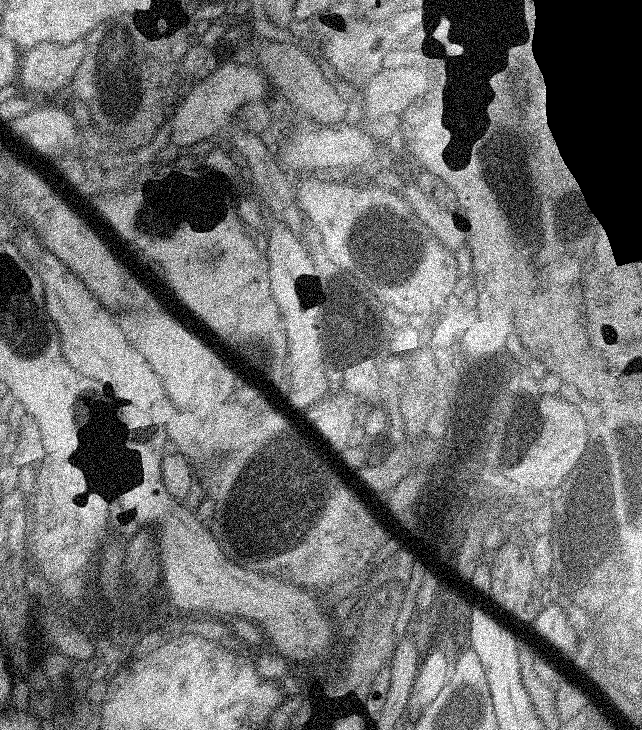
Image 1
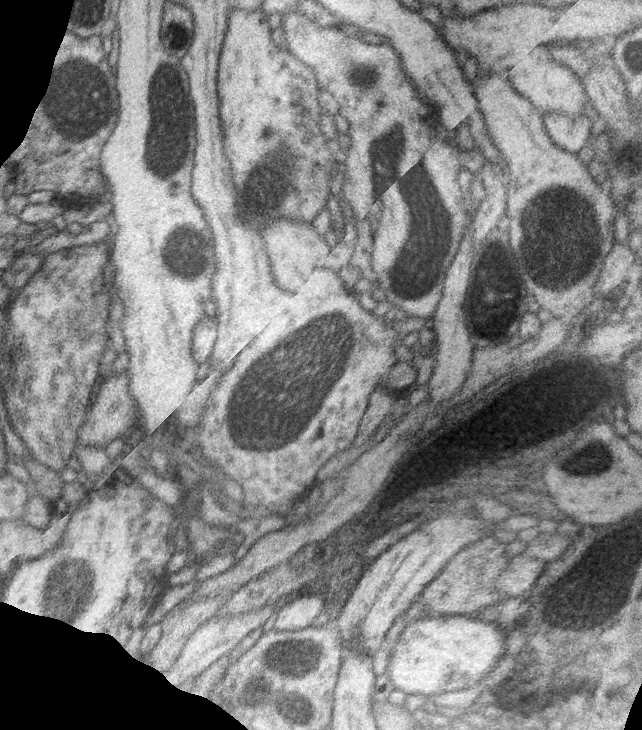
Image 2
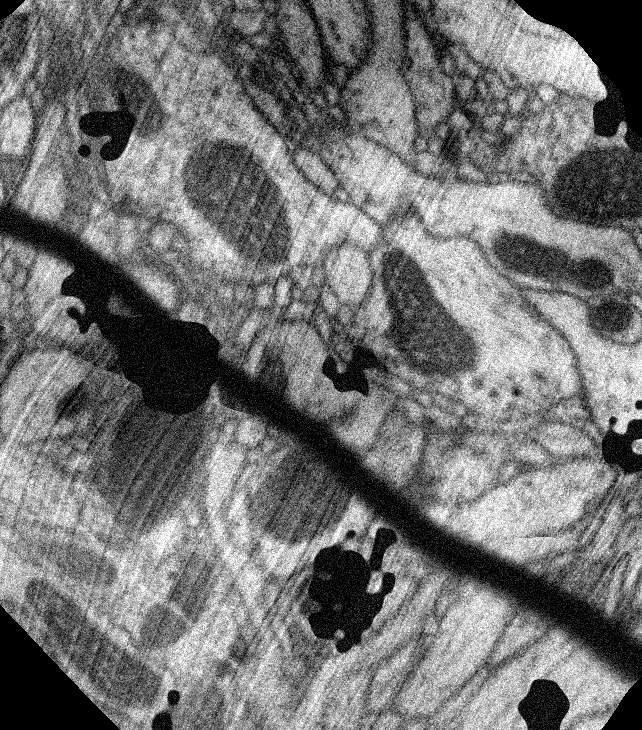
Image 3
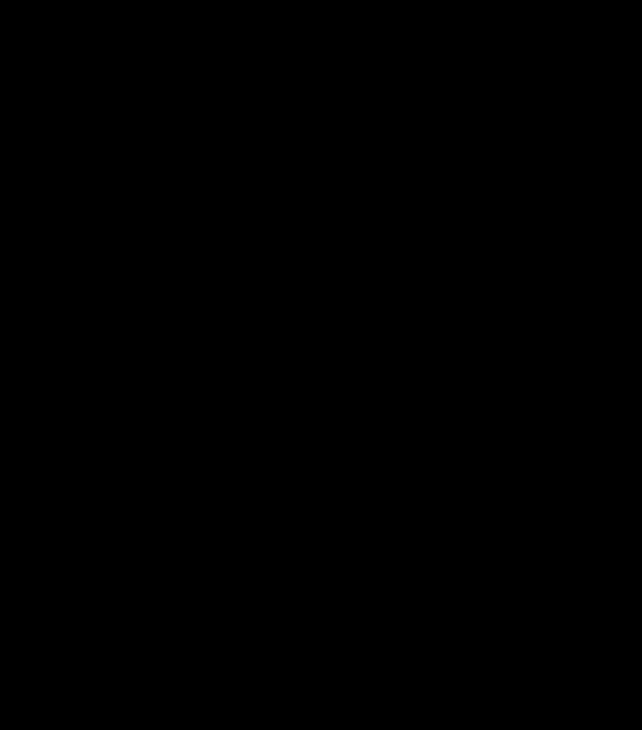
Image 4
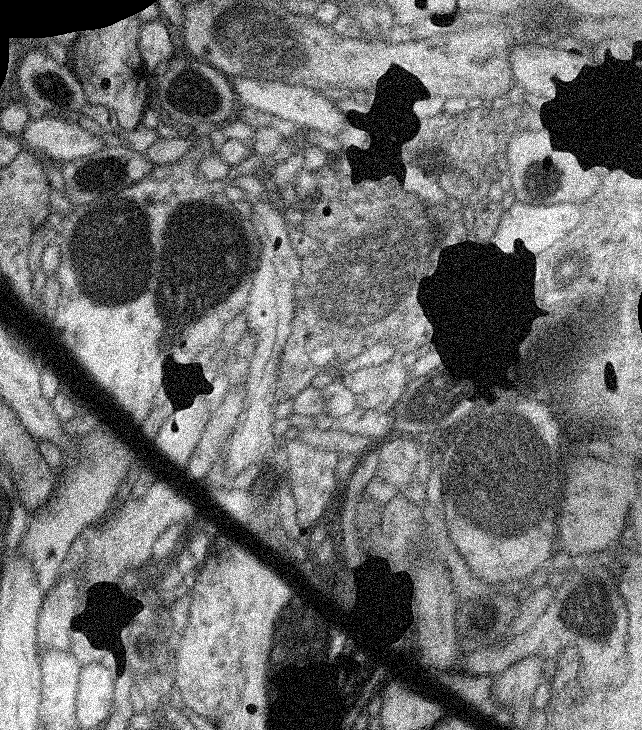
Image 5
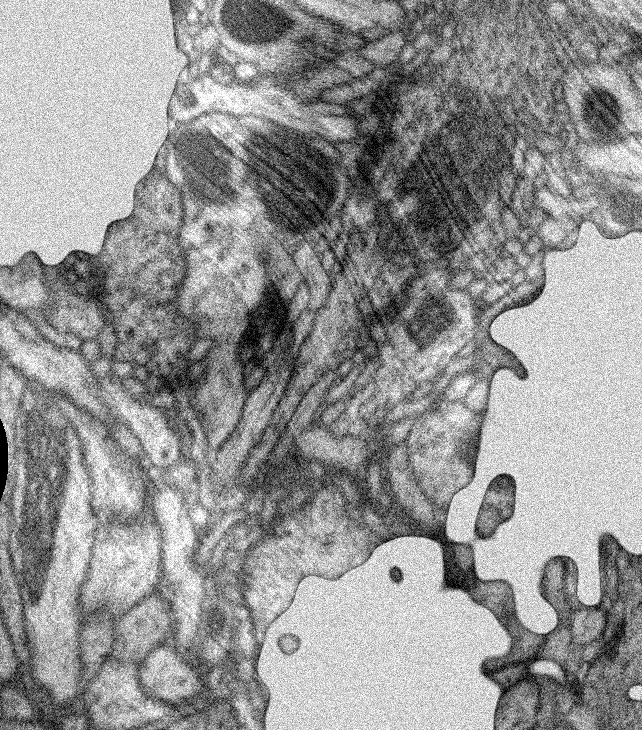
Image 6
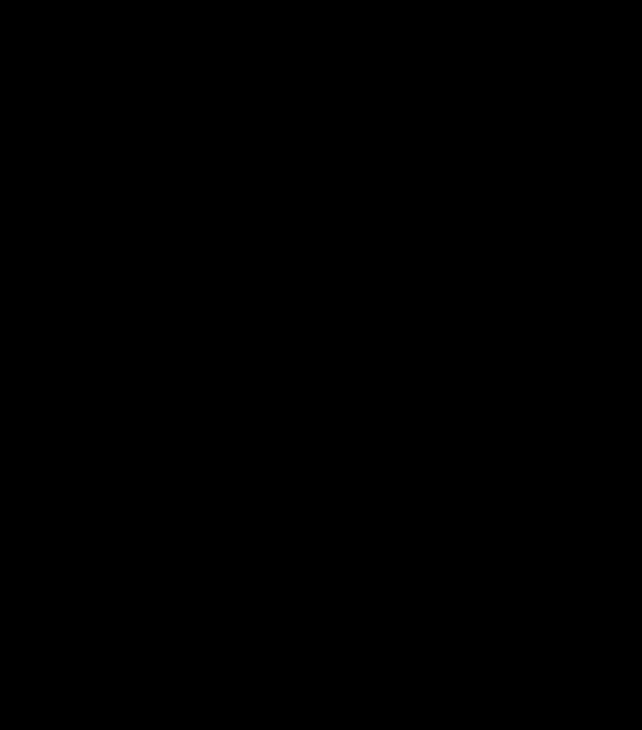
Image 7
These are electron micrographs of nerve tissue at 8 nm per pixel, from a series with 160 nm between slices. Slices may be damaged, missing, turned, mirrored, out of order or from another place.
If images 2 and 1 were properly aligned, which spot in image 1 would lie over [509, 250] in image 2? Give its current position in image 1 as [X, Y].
[351, 284]

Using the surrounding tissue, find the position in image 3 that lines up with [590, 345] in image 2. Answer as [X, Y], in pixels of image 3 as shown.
[188, 484]

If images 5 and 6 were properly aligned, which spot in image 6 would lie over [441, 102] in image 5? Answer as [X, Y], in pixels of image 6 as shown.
[500, 16]

